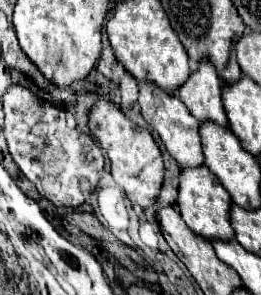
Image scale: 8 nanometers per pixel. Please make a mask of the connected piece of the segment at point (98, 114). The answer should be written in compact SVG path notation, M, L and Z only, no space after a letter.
M100 98L94 102L88 114L88 128L92 136L98 140L100 148L110 158L112 162L110 172L116 184L126 190L126 196L132 204L148 208L158 198L158 190L164 180L164 164L162 164L160 148L156 140L152 138L152 134L148 130L138 128L130 118L124 116L120 106L116 106L114 102L106 98Z

